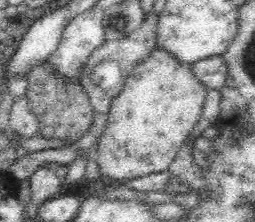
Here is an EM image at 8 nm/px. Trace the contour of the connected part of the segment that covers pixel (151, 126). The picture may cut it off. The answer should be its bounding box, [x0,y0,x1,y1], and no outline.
[95,46,207,181]

